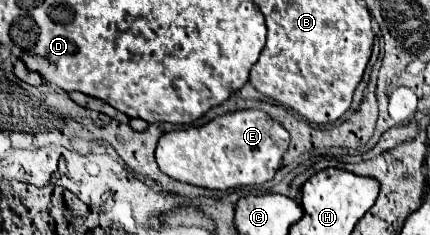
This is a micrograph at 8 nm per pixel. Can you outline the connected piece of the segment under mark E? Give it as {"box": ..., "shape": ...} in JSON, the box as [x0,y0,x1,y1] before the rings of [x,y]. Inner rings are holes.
{"box":[156,110,290,190],"shape":[[[236,110],[204,126],[174,130],[158,140],[156,162],[170,178],[210,190],[254,186],[270,180],[282,164],[290,134],[260,110]]]}

